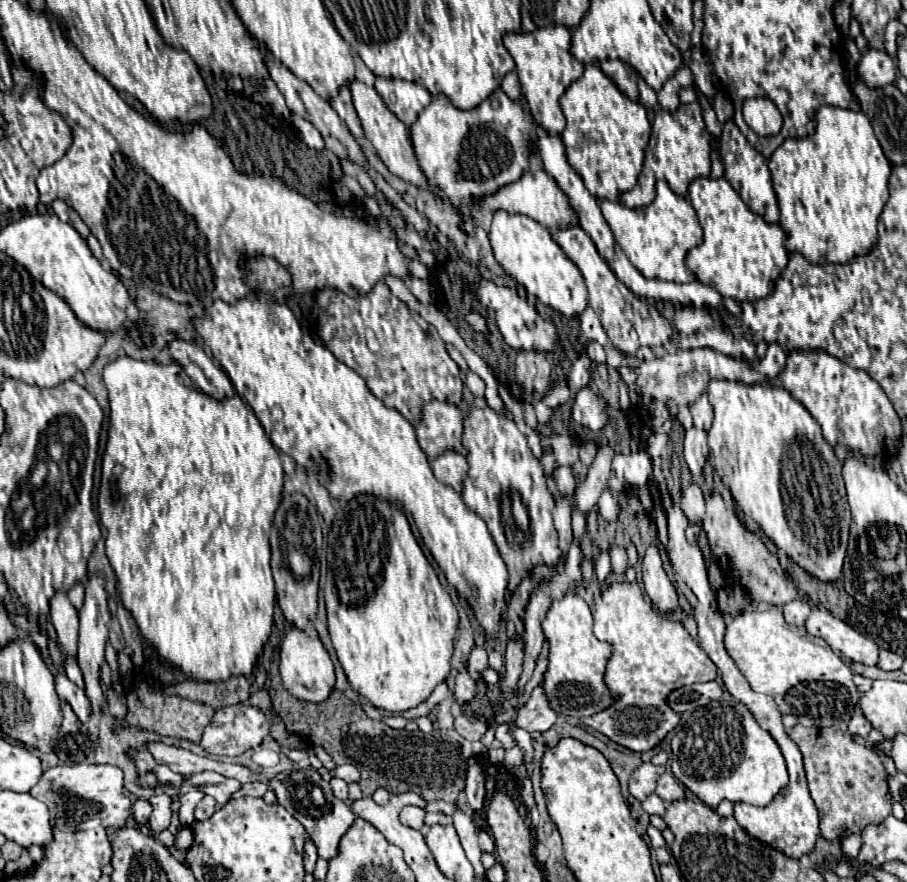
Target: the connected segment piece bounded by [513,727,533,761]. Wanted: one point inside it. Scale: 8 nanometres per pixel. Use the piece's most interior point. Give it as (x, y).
(523, 738)

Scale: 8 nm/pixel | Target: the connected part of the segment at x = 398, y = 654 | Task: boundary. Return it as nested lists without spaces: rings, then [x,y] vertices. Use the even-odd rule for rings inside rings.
[[[359,495],[343,503],[327,541],[327,583],[333,585],[339,601],[337,611],[327,613],[329,635],[351,687],[359,695],[367,697],[375,707],[389,713],[417,707],[441,681],[445,681],[451,669],[459,615],[449,593],[441,587],[437,573],[413,537],[405,513],[397,507],[391,509],[391,503],[385,499]]]

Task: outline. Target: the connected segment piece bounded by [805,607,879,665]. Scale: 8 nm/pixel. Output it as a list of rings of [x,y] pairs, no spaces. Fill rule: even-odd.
[[[815,607],[805,621],[805,629],[809,635],[825,639],[827,645],[841,659],[849,659],[863,665],[877,665],[879,647],[875,645],[875,641],[857,633],[853,627],[833,617],[829,611]]]

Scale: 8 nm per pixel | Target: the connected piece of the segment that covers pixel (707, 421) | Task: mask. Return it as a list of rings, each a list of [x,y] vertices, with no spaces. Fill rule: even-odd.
[[[701,395],[701,399],[697,403],[693,403],[691,413],[693,413],[693,425],[695,427],[705,429],[705,431],[711,429],[711,423],[713,423],[713,407],[709,405],[707,395]]]

